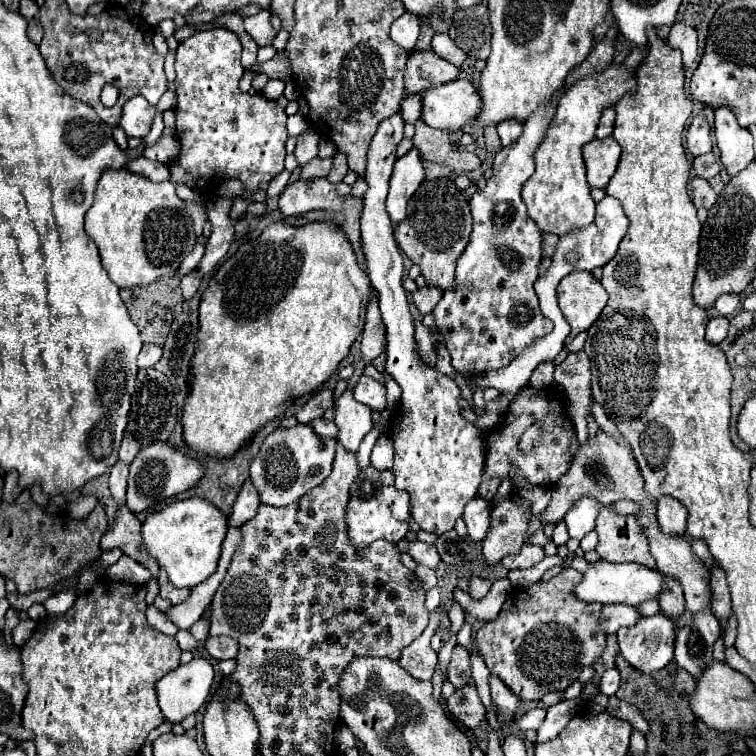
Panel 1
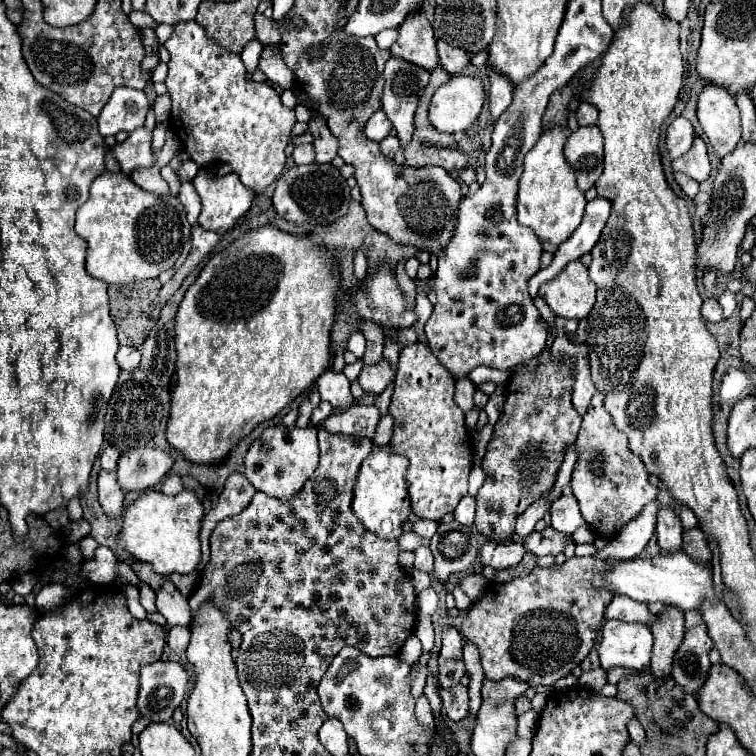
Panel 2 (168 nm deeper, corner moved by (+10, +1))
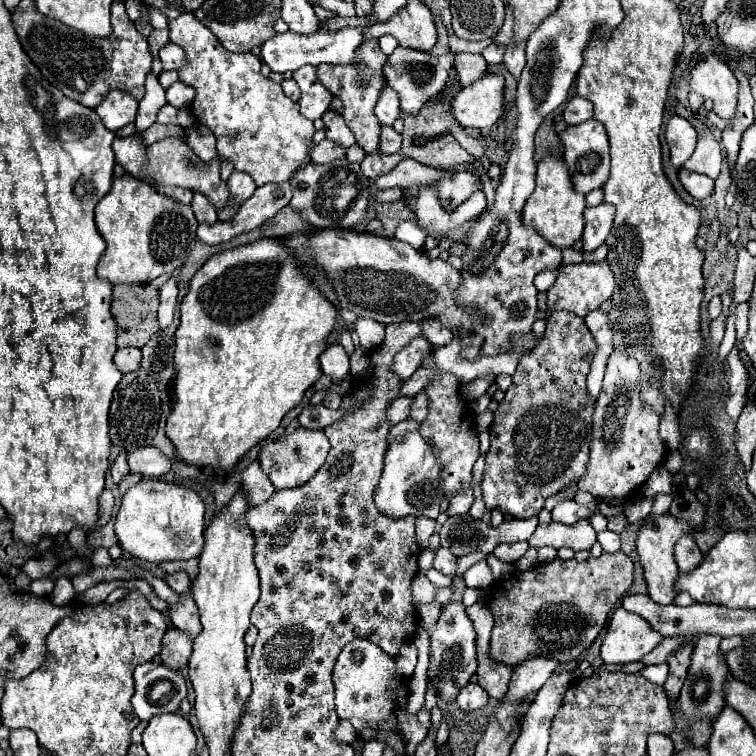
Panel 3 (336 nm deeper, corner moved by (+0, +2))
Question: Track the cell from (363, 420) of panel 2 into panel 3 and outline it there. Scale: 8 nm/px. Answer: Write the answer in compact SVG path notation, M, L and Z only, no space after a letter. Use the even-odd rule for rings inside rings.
M396 398L388 406L388 424L394 426L394 424L406 420L410 414L410 404L412 404L412 398Z

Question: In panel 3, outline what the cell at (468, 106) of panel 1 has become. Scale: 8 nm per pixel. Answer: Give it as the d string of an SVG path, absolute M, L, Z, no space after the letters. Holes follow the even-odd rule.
M484 74L476 84L462 86L452 100L452 118L462 128L490 128L502 116L504 78L500 74Z

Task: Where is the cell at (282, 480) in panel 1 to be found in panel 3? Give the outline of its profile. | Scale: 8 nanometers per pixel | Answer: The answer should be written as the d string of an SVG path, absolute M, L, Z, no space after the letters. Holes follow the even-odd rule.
M298 428L296 432L292 432L288 436L280 436L278 440L262 446L260 454L258 454L258 462L260 462L262 470L266 472L266 476L272 480L276 490L298 488L298 486L306 484L318 472L318 468L324 464L324 460L328 456L328 450L330 450L330 442L328 442L324 430Z

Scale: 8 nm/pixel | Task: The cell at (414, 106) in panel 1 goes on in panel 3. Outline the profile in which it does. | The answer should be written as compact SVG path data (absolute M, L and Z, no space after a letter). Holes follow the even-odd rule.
M396 48L390 56L388 62L384 66L384 74L386 74L386 84L398 94L400 100L400 108L404 114L410 116L418 116L422 106L434 98L436 94L440 94L446 86L448 80L448 70L454 62L454 54L446 54L446 56L430 56L428 52L418 52L418 50L408 50L408 48Z

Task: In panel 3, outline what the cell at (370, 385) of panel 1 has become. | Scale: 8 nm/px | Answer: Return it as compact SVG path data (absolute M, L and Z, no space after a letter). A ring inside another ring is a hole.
M414 338L408 346L404 346L396 356L394 356L394 362L390 366L390 372L394 372L400 380L408 380L416 368L420 366L420 360L424 354L428 354L430 350L430 344L428 340L424 338Z

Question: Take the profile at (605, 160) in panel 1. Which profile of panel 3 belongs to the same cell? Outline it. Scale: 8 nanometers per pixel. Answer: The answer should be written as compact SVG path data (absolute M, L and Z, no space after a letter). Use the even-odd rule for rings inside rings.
M586 120L578 126L568 126L560 134L560 140L564 142L564 162L570 168L576 190L588 194L596 188L602 188L610 172L610 154L608 154L610 146L608 146L608 136L604 126L598 120Z

